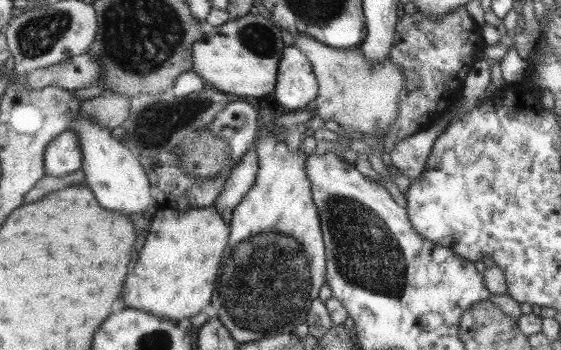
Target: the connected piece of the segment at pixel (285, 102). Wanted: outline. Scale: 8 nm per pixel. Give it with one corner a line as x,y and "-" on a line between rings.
286,43
277,64
277,80
273,88
279,111
296,111
311,107
317,96
317,79
312,64
298,47

